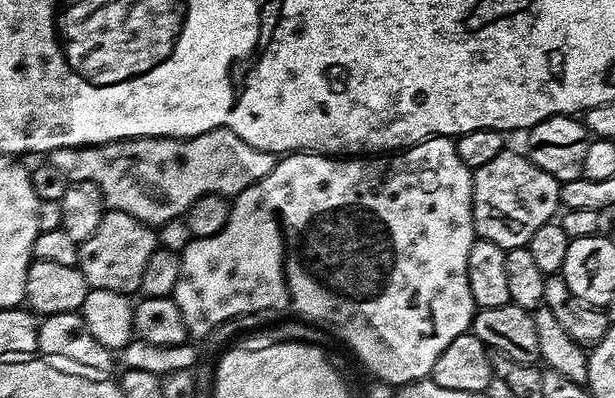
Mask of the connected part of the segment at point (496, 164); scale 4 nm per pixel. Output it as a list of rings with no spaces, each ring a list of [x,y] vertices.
[[[504,150],[497,154],[497,158],[485,162],[485,166],[474,169],[471,177],[471,209],[476,237],[497,242],[497,246],[506,249],[526,246],[541,226],[556,219],[561,208],[560,183],[553,174],[545,174],[545,170],[541,170],[541,166],[534,164],[522,151]]]

